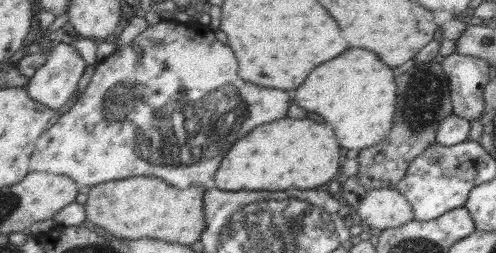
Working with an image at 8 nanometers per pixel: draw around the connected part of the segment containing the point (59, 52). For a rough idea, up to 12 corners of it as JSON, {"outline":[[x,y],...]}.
{"outline":[[70,40],[46,55],[24,87],[58,111],[87,64]]}

